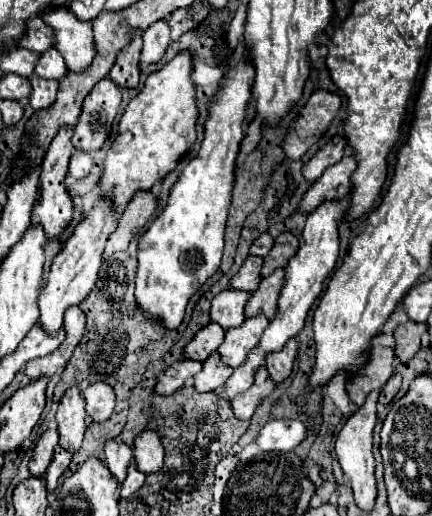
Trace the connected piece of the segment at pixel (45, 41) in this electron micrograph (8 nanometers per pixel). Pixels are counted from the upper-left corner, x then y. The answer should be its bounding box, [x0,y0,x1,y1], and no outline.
[18,16,52,54]

